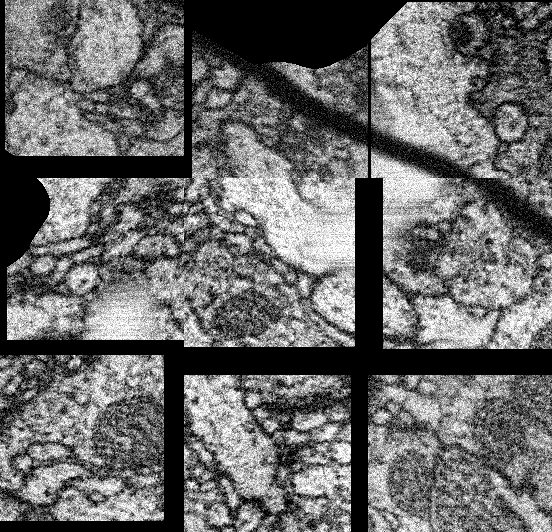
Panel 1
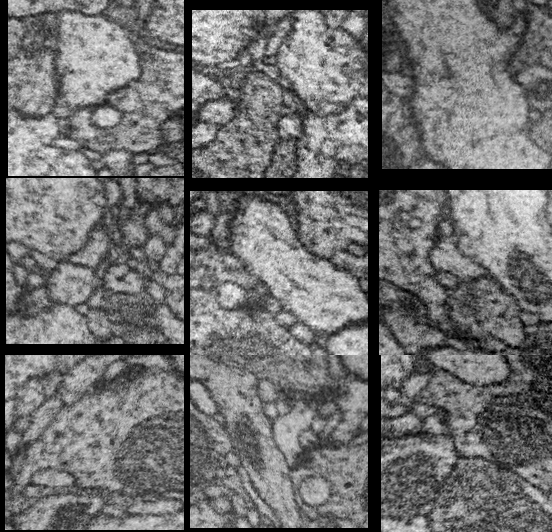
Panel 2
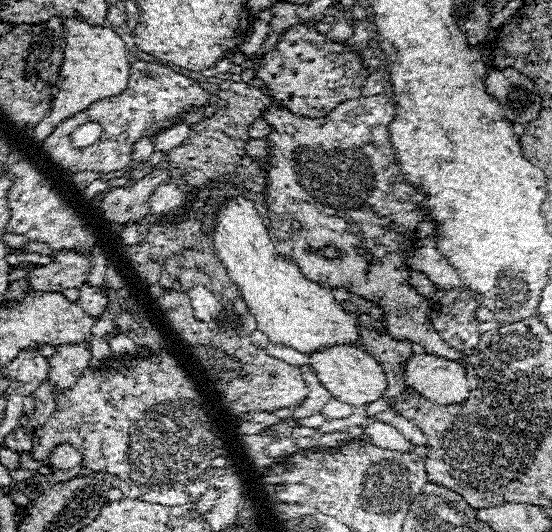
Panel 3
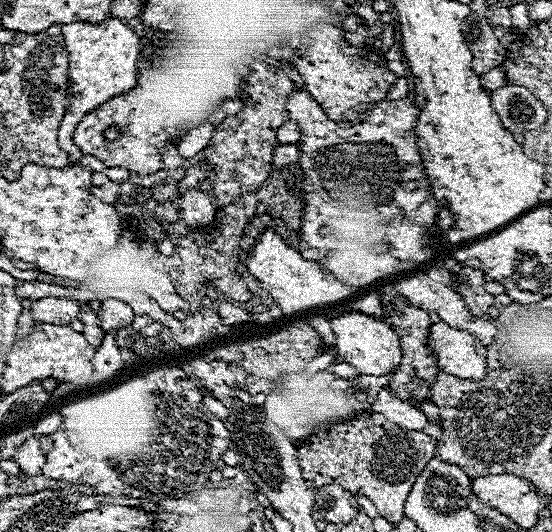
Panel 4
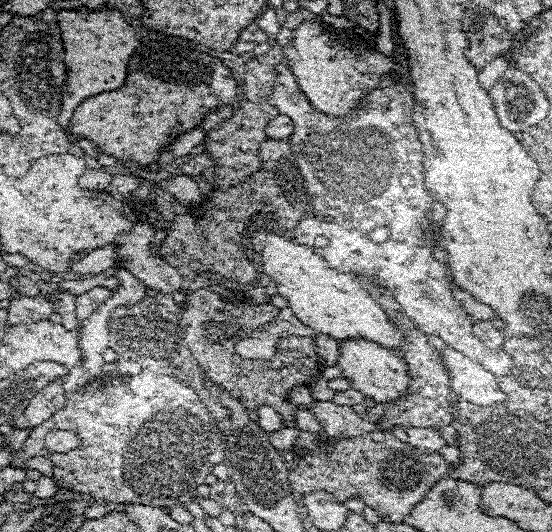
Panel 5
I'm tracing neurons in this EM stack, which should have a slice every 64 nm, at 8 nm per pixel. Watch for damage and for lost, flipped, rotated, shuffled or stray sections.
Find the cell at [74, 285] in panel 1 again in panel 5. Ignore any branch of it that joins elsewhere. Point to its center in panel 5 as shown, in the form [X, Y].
[21, 309]

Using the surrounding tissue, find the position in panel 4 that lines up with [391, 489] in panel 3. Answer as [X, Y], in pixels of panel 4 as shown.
[395, 462]

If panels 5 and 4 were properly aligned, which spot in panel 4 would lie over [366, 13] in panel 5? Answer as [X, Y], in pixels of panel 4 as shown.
[379, 28]

